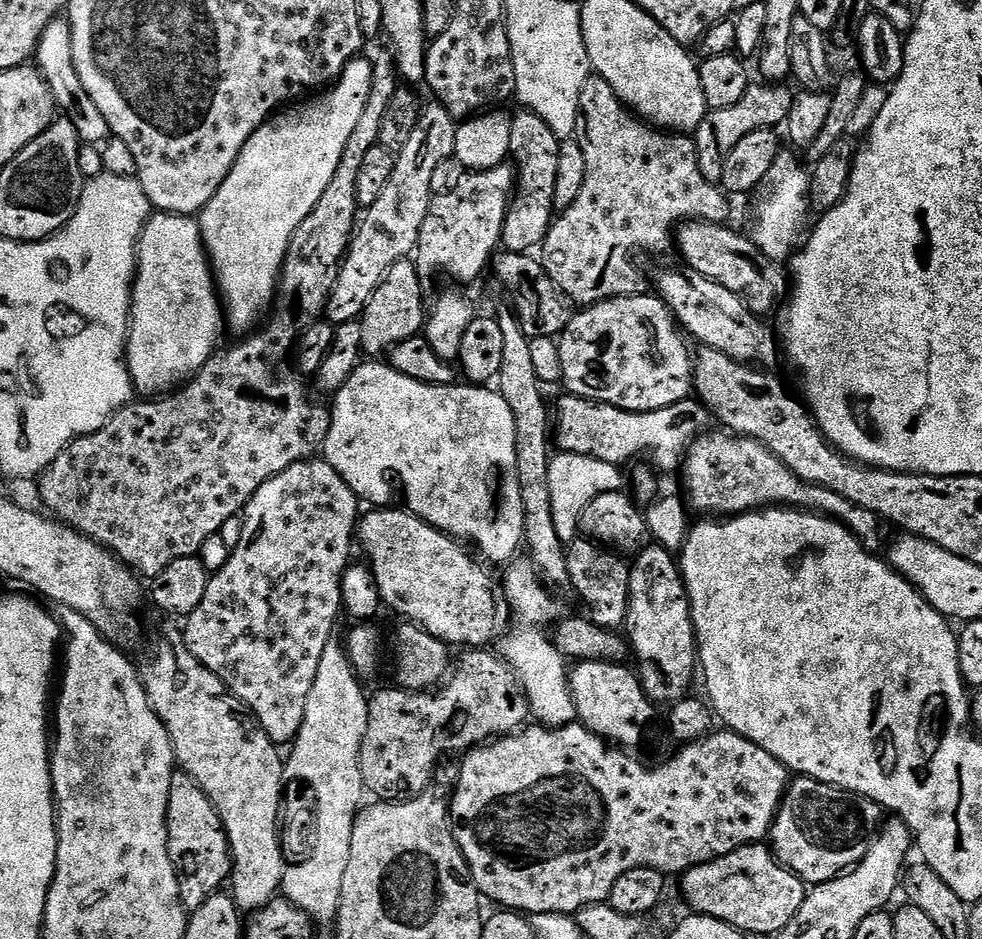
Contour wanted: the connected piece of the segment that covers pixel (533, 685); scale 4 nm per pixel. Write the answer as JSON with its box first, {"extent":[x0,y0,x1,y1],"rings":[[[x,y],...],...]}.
{"extent":[502,632,577,728],"rings":[[[512,632],[505,635],[502,658],[516,677],[519,678],[525,694],[528,695],[528,706],[533,717],[541,725],[549,728],[563,728],[577,719],[576,703],[572,697],[569,661],[556,649],[549,633],[545,632]]]}

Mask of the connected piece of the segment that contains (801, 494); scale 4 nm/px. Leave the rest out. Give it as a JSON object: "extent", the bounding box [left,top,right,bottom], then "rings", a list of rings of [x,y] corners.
{"extent":[682,431,885,554],"rings":[[[723,431],[715,432],[698,437],[689,446],[682,465],[683,495],[692,508],[694,506],[698,511],[704,512],[700,514],[719,514],[727,518],[769,506],[811,510],[845,524],[860,539],[860,545],[867,552],[876,554],[885,547],[885,525],[874,514],[874,510],[866,510],[866,506],[858,506],[842,498],[842,494],[834,494],[834,490],[826,490],[817,484],[807,484],[800,480],[774,453],[766,450],[762,442],[745,436],[725,434]]]}

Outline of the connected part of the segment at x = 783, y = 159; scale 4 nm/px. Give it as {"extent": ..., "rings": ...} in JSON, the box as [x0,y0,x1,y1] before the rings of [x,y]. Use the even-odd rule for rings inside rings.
{"extent":[751,150,812,262],"rings":[[[788,150],[780,152],[763,182],[760,192],[762,196],[754,218],[753,233],[751,232],[752,239],[759,249],[777,262],[784,262],[789,255],[789,258],[793,255],[795,248],[801,243],[802,228],[808,212],[811,213],[812,210],[809,198],[809,171],[803,168],[794,156],[796,154],[793,151],[790,152]]]}

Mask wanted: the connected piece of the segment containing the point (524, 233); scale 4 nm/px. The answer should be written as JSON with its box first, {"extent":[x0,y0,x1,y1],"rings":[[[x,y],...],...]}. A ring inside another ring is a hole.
{"extent":[502,110,561,253],"rings":[[[520,110],[520,113],[512,116],[511,159],[520,160],[520,168],[516,172],[514,199],[502,230],[502,244],[509,252],[535,253],[552,229],[554,213],[557,211],[554,192],[558,186],[558,154],[561,143],[554,130],[550,130],[550,126],[546,126],[538,114]]]}

